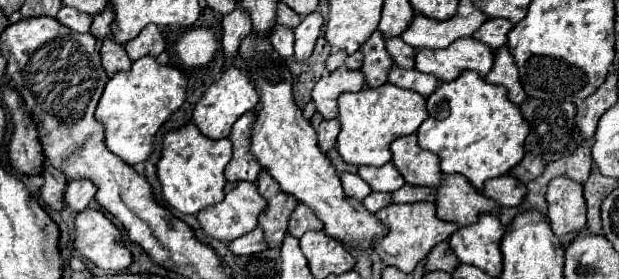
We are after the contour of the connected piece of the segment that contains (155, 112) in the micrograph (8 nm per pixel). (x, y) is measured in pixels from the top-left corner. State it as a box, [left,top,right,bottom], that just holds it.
[96,56,186,166]

